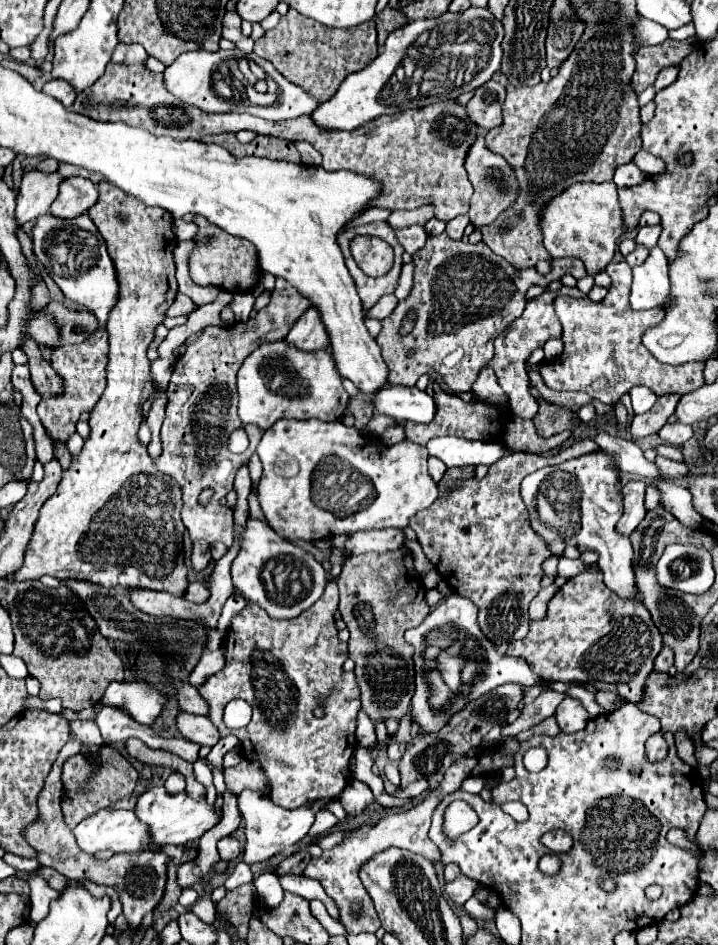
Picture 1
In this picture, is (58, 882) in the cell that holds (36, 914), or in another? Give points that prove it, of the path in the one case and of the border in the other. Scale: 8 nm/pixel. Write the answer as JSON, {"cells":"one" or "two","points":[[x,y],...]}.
{"cells":"two","points":[[35,872],[40,873],[42,876],[44,876],[44,878],[49,882],[49,885],[52,888],[54,888],[54,890],[57,890],[59,893]]}

